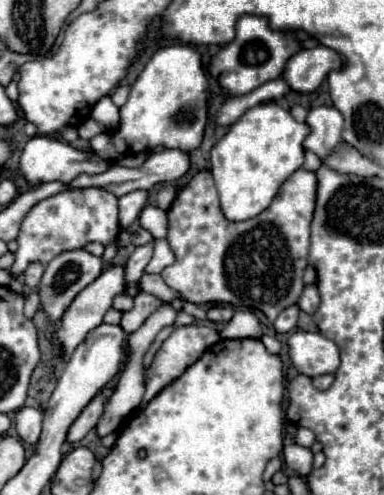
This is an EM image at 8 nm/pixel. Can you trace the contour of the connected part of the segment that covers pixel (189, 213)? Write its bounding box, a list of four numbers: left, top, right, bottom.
[161,169,317,321]

